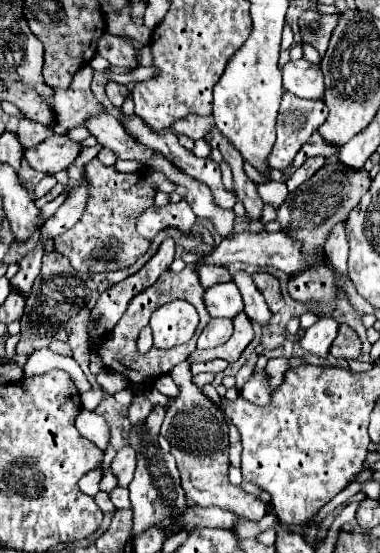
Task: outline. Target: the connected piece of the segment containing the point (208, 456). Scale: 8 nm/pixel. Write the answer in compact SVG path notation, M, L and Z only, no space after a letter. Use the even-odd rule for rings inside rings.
M178 363L170 377L174 383L180 385L180 395L170 401L166 419L162 423L162 435L172 445L172 455L178 463L180 475L182 475L182 489L186 491L188 499L196 505L216 505L224 511L236 513L240 519L248 521L260 521L266 515L266 503L258 495L246 493L240 487L232 485L228 481L228 425L224 413L196 387L190 379L190 363Z

